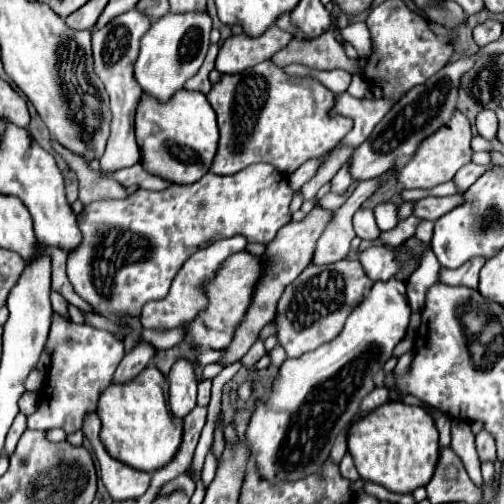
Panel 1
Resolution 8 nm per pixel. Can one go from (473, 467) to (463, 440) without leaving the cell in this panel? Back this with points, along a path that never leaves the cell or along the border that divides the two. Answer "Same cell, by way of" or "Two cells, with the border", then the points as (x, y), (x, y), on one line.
Same cell, by way of (468, 454)

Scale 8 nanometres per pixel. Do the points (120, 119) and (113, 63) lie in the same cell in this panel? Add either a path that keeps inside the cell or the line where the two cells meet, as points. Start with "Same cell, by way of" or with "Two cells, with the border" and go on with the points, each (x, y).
Same cell, by way of (113, 91)

